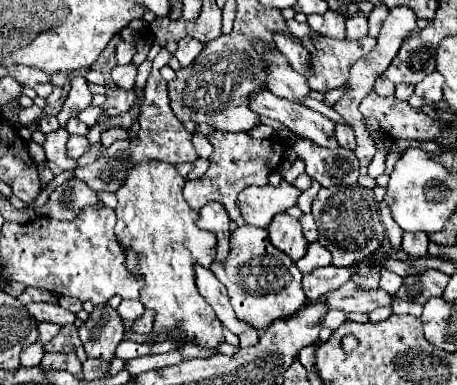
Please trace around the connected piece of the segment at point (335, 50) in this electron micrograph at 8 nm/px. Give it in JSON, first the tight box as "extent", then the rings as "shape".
{"extent":[309,37,375,93],"shape":[[[313,37],[313,69],[315,77],[309,79],[313,91],[325,93],[329,89],[341,87],[349,79],[353,63],[365,57],[373,47],[375,37],[363,37],[363,41],[329,41],[329,37]]]}

